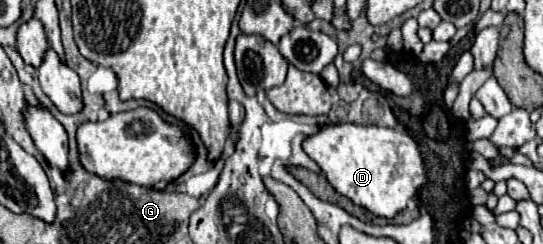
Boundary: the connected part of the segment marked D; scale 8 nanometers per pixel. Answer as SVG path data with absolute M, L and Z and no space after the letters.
M325 123L303 141L303 151L319 165L337 193L349 197L355 205L365 207L377 217L395 217L427 181L415 139L405 131L389 127Z

